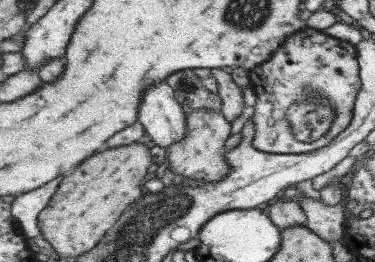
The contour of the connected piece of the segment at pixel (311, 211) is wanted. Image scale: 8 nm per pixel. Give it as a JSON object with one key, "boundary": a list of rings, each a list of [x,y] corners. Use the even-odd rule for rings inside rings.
{"boundary":[[[344,185],[344,187],[346,195],[341,194],[341,200],[334,206],[327,206],[311,198],[303,198],[299,203],[300,208],[305,213],[305,227],[322,242],[329,245],[342,238],[344,223],[343,204],[348,201],[344,201],[342,198],[348,198],[348,188],[350,185]]]}

